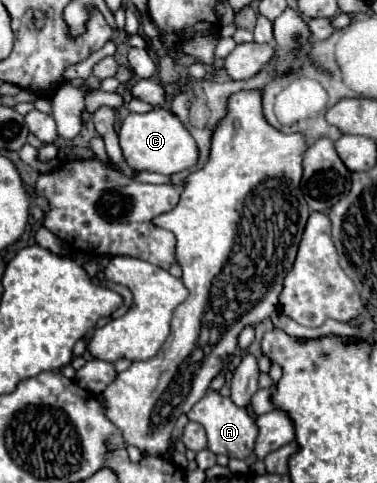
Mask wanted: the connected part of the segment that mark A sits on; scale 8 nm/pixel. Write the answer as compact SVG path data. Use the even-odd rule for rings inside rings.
M208 390L208 394L198 400L186 416L188 420L204 426L208 436L208 450L212 450L214 454L224 454L228 458L248 458L252 454L252 446L258 436L258 426L254 418L246 410L234 406L230 398L220 396L216 390Z

